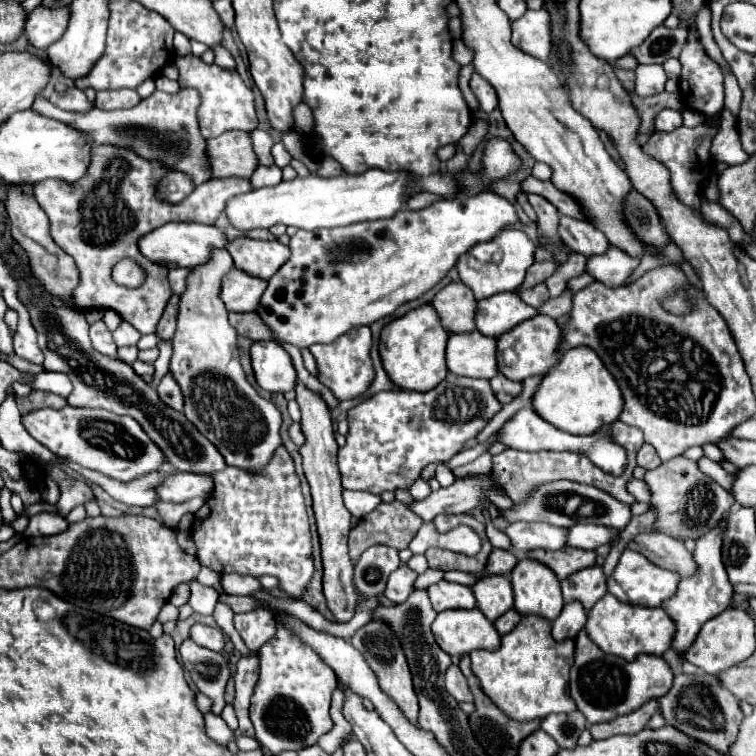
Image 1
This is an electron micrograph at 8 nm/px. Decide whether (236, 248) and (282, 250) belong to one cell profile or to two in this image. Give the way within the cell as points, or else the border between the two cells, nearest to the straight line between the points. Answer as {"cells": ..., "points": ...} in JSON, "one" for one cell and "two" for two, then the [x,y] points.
{"cells":"one","points":[[258,250]]}

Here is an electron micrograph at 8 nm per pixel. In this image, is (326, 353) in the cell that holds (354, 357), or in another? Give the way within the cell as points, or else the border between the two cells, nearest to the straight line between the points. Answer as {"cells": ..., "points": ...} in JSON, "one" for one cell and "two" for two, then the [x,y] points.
{"cells":"one","points":[[342,358]]}

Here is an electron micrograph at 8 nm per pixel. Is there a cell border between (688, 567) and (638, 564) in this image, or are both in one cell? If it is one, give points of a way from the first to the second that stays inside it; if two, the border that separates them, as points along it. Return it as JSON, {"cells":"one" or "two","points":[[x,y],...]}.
{"cells":"two","points":[[626,549],[641,553],[646,559],[658,565],[658,567],[678,572],[681,578]]}

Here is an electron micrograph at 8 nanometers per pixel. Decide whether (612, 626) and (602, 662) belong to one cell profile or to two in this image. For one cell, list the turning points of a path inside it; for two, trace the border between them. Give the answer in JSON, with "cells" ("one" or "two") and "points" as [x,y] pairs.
{"cells":"two","points":[[585,628],[590,639],[602,651],[610,655],[617,655],[627,660],[634,660],[641,654],[662,656]]}

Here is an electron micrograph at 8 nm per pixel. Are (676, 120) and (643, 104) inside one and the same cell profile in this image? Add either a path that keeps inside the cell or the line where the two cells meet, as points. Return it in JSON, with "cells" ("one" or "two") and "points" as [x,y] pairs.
{"cells":"two","points":[[654,131],[654,117],[657,116],[659,112],[662,112],[664,109],[667,108],[674,108],[682,114]]}

